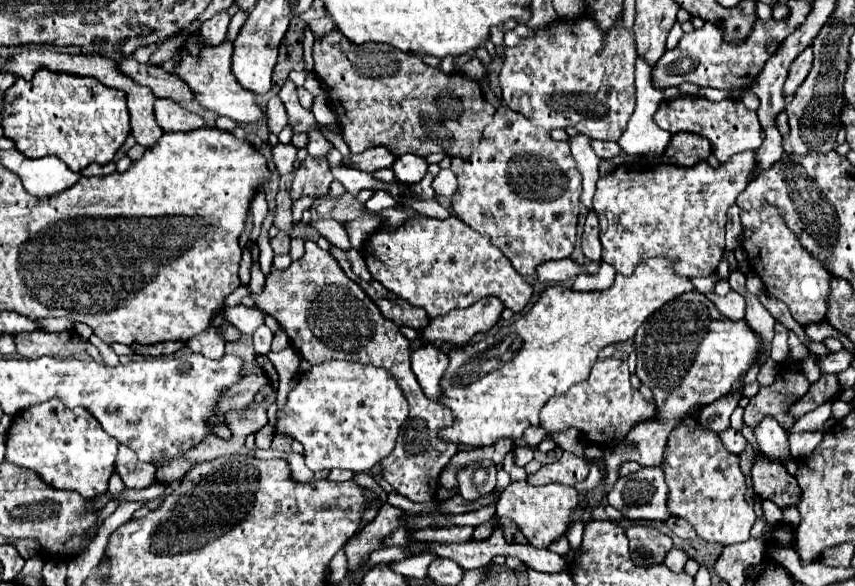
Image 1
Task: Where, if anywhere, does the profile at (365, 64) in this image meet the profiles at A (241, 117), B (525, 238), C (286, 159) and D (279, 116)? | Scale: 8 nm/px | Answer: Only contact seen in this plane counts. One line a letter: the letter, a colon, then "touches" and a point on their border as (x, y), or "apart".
A: apart
B: touches (481, 136)
C: apart
D: apart

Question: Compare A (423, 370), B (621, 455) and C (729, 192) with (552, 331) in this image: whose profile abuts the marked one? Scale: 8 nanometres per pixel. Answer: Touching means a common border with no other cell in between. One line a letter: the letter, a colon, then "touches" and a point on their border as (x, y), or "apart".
A: touches (443, 377)
B: touches (658, 308)
C: touches (655, 257)

